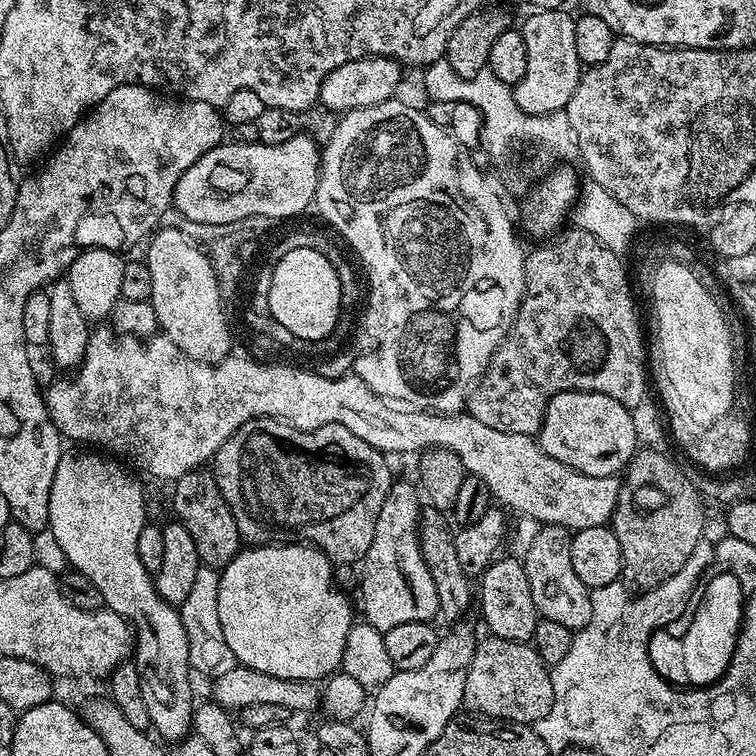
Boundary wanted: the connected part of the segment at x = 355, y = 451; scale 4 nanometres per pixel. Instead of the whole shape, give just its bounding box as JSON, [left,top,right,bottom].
[290,424,394,566]

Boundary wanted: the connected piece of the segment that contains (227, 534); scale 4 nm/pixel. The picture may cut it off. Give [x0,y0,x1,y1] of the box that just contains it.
[171,467,242,570]

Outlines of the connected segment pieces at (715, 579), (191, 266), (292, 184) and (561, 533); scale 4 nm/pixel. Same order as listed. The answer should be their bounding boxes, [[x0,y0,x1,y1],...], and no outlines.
[[649,570,746,687],[146,227,232,364],[172,135,321,224],[522,524,592,630]]

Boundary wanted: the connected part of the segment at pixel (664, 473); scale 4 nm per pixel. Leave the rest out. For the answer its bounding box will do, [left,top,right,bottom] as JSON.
[610,449,705,595]

